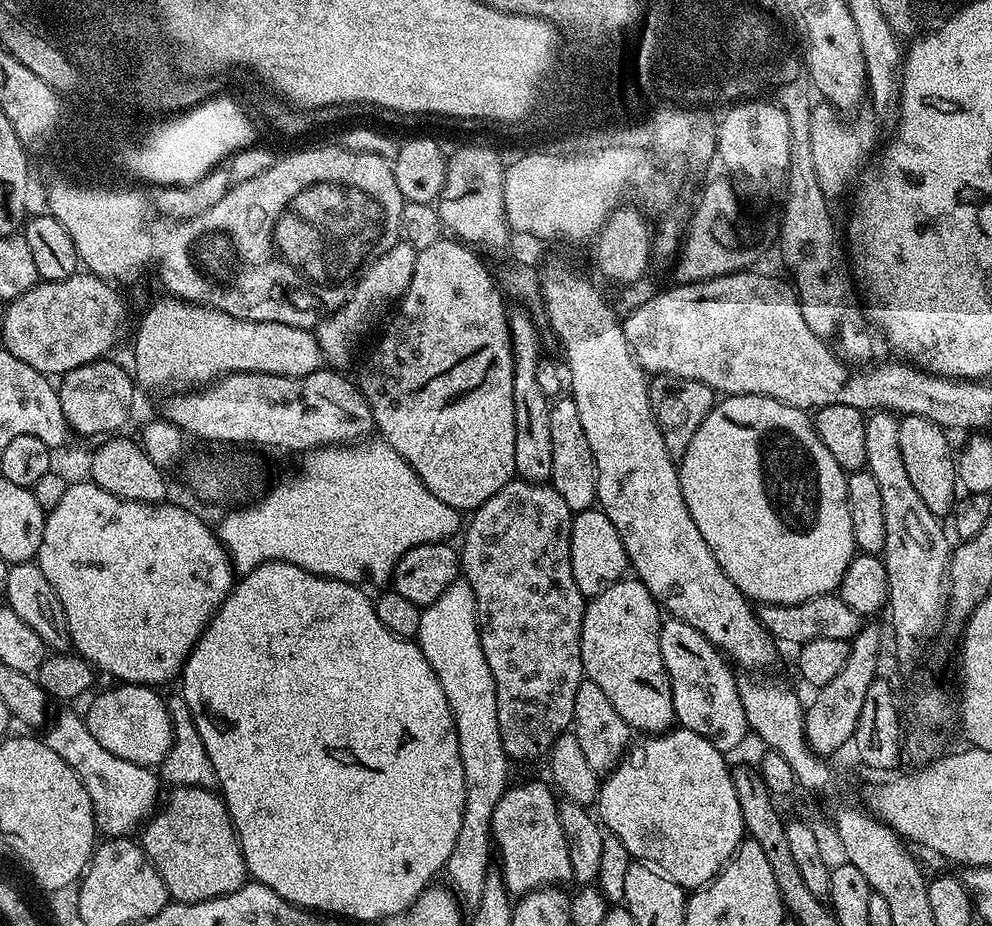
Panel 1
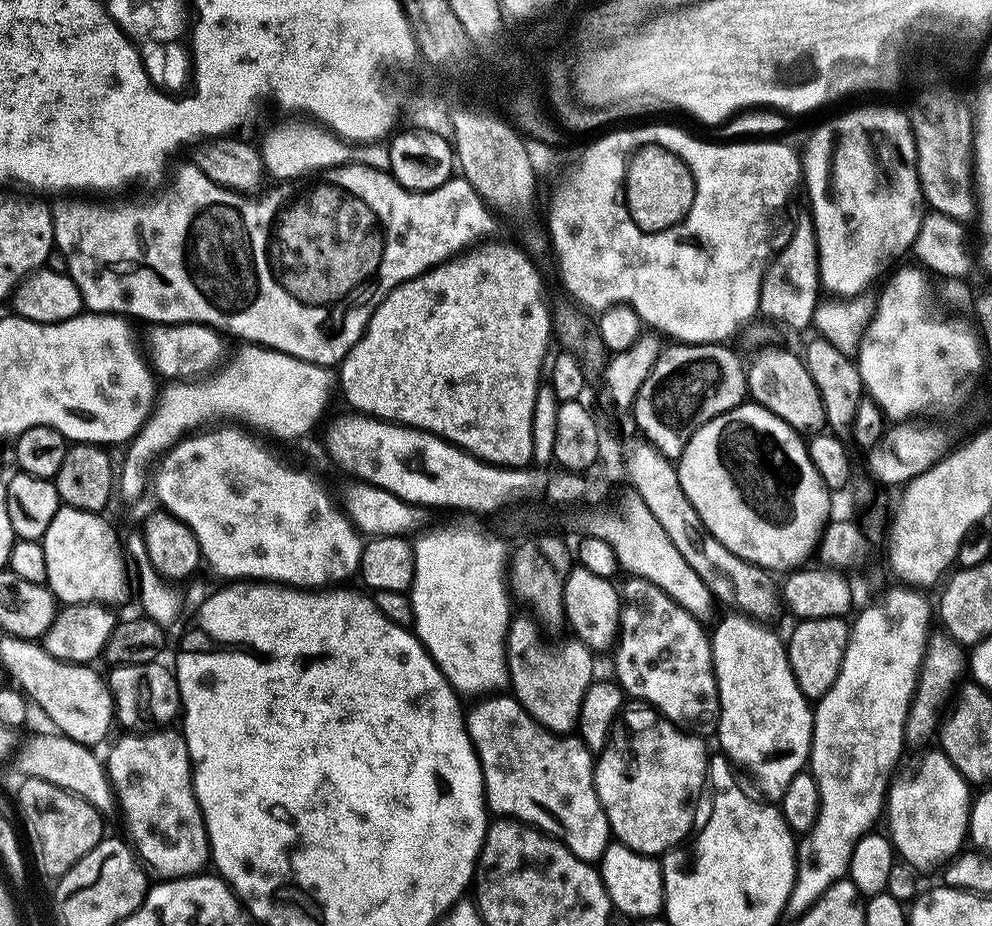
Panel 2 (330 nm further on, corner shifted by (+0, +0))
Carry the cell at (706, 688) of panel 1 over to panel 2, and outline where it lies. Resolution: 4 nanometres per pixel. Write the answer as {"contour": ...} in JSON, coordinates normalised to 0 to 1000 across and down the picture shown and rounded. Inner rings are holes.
{"contour":[[[637,622],[630,629],[629,635],[624,636],[626,653],[625,653],[625,672],[623,675],[623,694],[620,697],[621,700],[621,730],[619,729],[620,738],[624,739],[626,744],[634,753],[642,752],[642,757],[648,758],[650,761],[656,762],[661,766],[662,770],[666,774],[672,775],[678,780],[684,779],[684,773],[695,773],[696,776],[702,778],[707,773],[710,778],[721,779],[724,773],[724,766],[726,762],[726,755],[722,748],[722,729],[718,722],[718,700],[716,697],[715,686],[712,684],[710,678],[703,666],[698,665],[688,654],[683,654],[683,650],[679,650],[674,646],[670,639],[667,638],[659,629],[655,626],[649,626],[646,622]]]}

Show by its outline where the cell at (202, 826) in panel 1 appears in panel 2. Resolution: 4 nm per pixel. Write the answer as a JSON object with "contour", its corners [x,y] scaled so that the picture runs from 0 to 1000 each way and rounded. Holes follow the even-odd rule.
{"contour":[[[165,784],[162,790],[149,790],[146,795],[131,795],[135,793],[125,793],[121,800],[114,806],[109,812],[109,821],[107,816],[107,833],[110,842],[113,843],[113,854],[116,863],[119,865],[119,870],[125,875],[125,883],[129,888],[129,898],[133,902],[132,910],[135,913],[135,919],[142,930],[154,943],[158,942],[158,947],[177,950],[181,946],[196,946],[205,943],[212,933],[212,917],[210,915],[210,897],[206,892],[206,880],[202,878],[202,871],[198,865],[198,857],[194,854],[194,821],[190,817],[190,802],[185,799],[184,789],[171,786],[173,784]]]}

